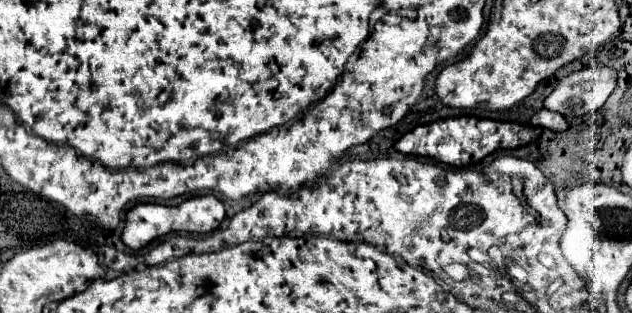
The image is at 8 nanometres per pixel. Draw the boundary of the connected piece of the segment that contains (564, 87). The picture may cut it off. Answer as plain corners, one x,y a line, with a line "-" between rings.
586,68
586,70
574,72
570,76
562,78
558,82
556,90
544,100
544,108
552,110
552,112
558,112
566,118
584,116
584,114
600,110
614,88
616,88
616,72
614,70
610,70
610,68

